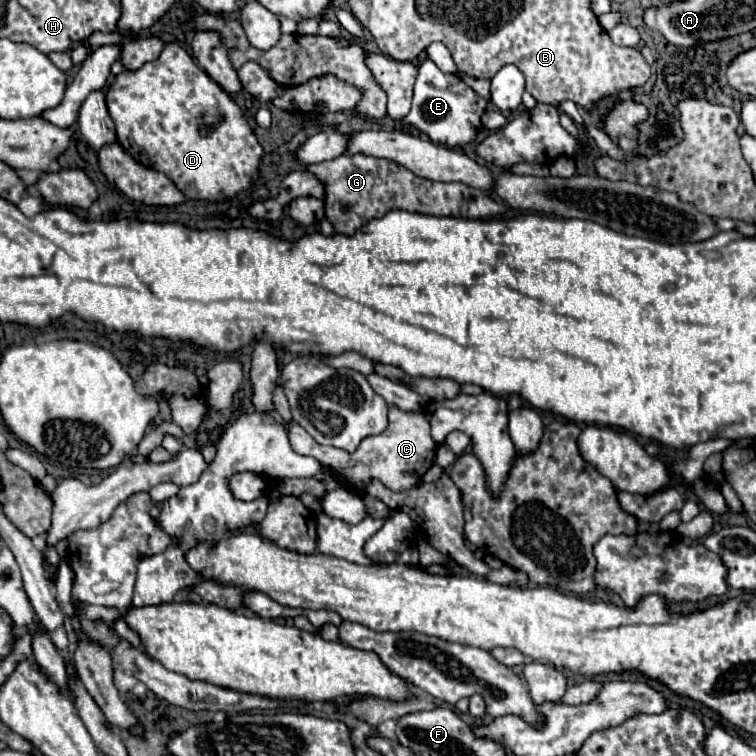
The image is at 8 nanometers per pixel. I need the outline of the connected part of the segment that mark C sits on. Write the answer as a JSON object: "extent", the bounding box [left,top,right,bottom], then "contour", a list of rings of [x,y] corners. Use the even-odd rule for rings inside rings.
{"extent":[288,406,438,518],"contour":[[[390,406],[388,428],[378,436],[364,438],[354,452],[346,452],[346,450],[340,450],[340,448],[334,448],[334,446],[318,444],[296,422],[292,422],[288,426],[288,436],[290,436],[290,446],[298,454],[312,456],[326,468],[330,468],[330,462],[334,462],[334,472],[342,480],[344,488],[348,488],[350,492],[358,494],[364,500],[366,514],[372,516],[372,518],[386,518],[390,514],[390,508],[384,502],[380,502],[378,498],[366,494],[370,480],[378,480],[394,492],[408,490],[412,486],[416,486],[422,480],[422,476],[428,472],[428,468],[434,464],[434,456],[436,456],[436,448],[438,448],[438,444],[430,436],[430,424],[424,418],[424,414],[420,414],[420,412],[418,414],[406,414],[406,412],[398,410],[396,406]]]}

